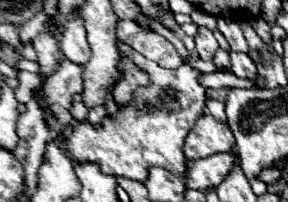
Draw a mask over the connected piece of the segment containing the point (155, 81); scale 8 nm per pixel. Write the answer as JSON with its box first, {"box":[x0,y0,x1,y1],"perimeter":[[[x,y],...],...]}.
{"box":[63,44,205,182],"perimeter":[[[119,44],[119,50],[127,56],[133,56],[133,62],[145,72],[151,74],[149,88],[141,88],[137,92],[137,100],[125,108],[125,112],[117,112],[117,118],[105,118],[99,128],[93,128],[87,120],[81,122],[69,138],[63,138],[65,150],[73,162],[97,162],[101,164],[101,172],[125,176],[131,180],[145,182],[149,176],[149,168],[159,166],[169,170],[175,176],[187,174],[187,158],[183,154],[185,136],[191,132],[197,118],[203,116],[205,108],[205,86],[199,82],[203,76],[189,64],[181,64],[175,70],[161,68],[159,64],[147,60],[139,52]]]}

